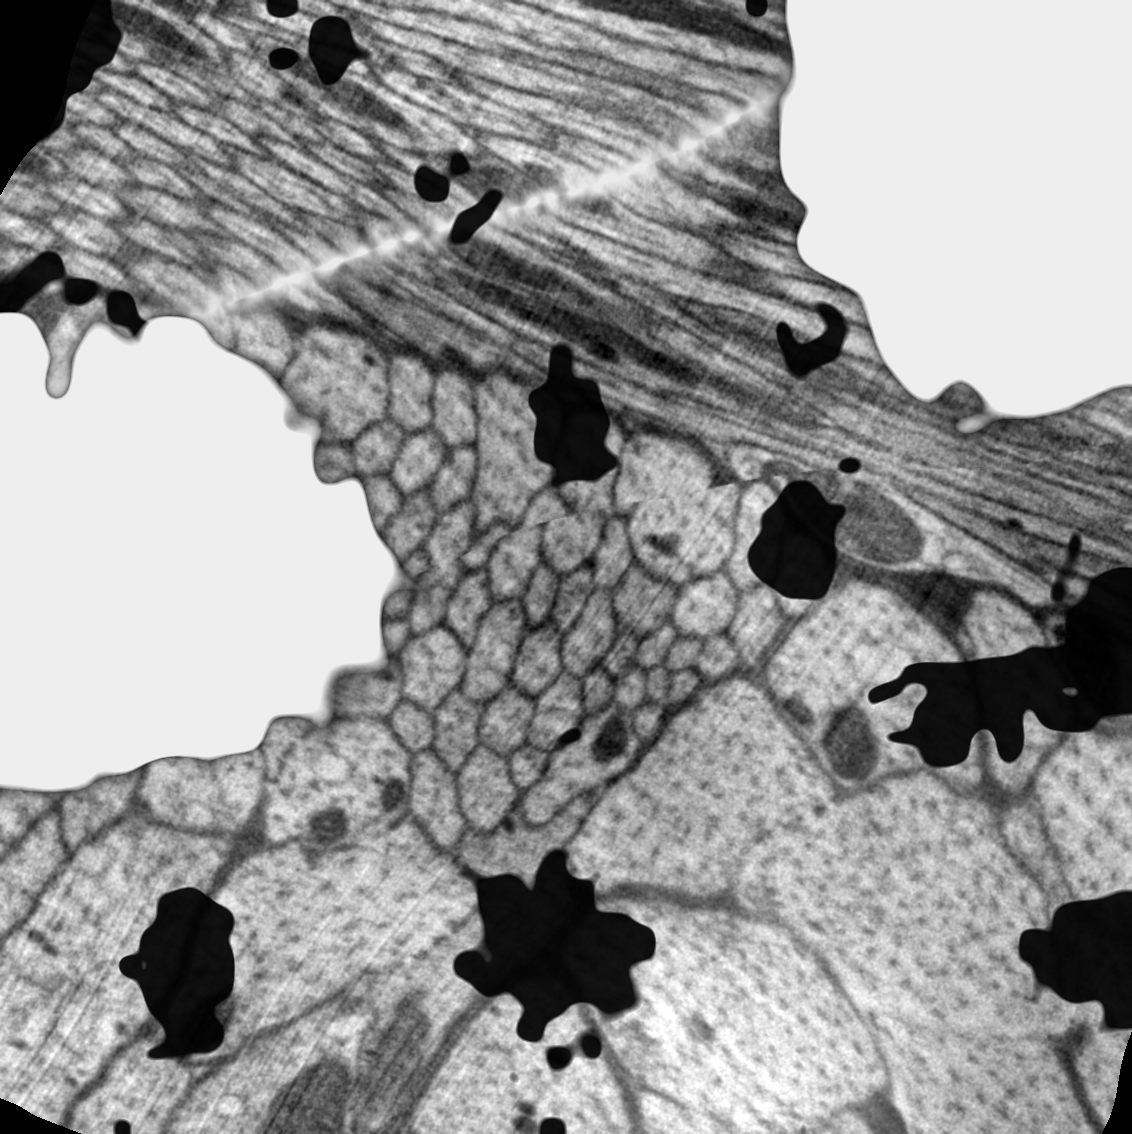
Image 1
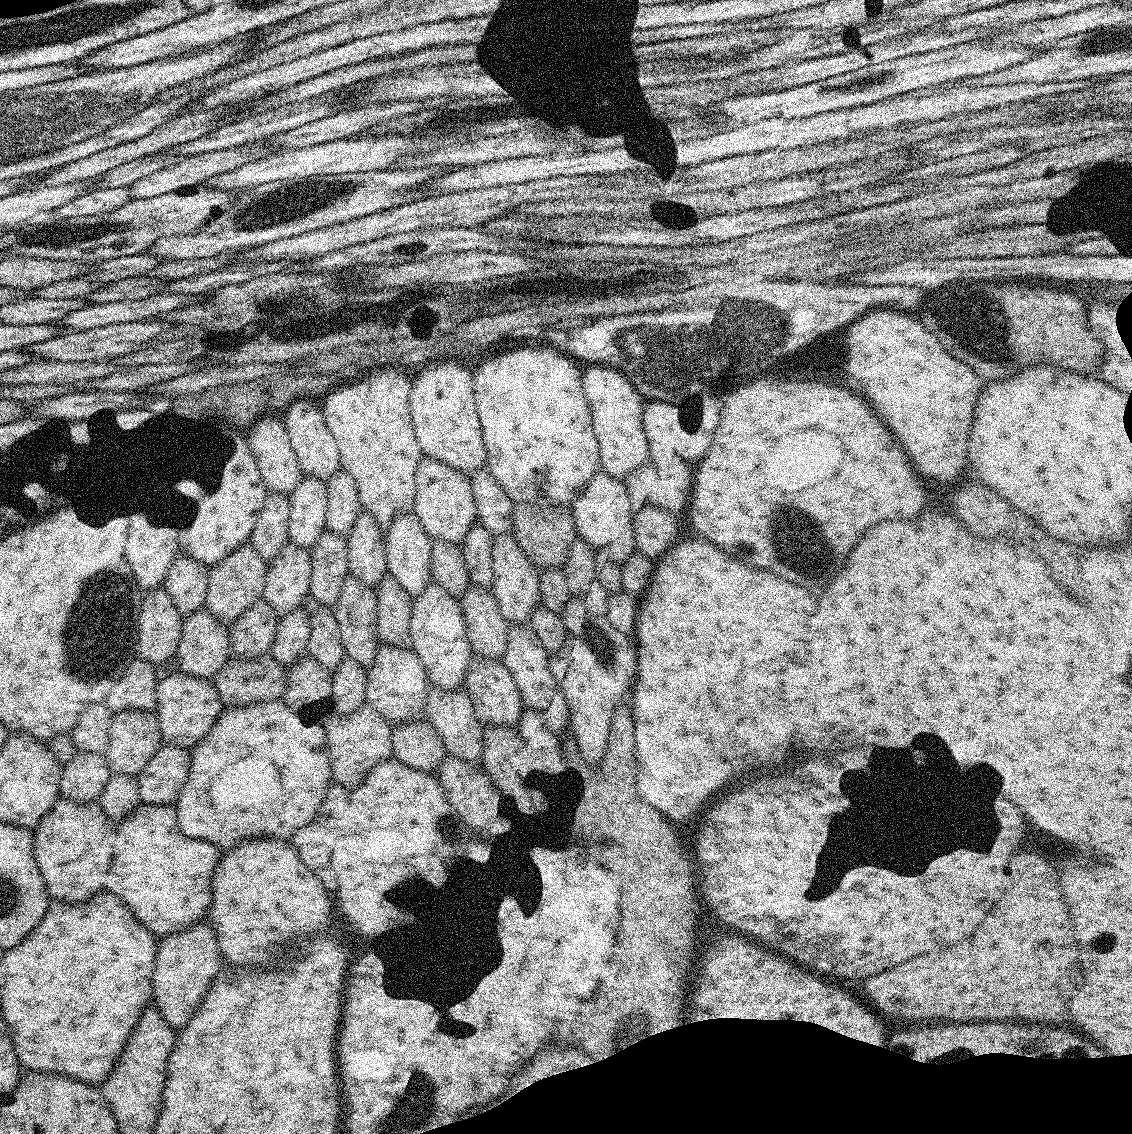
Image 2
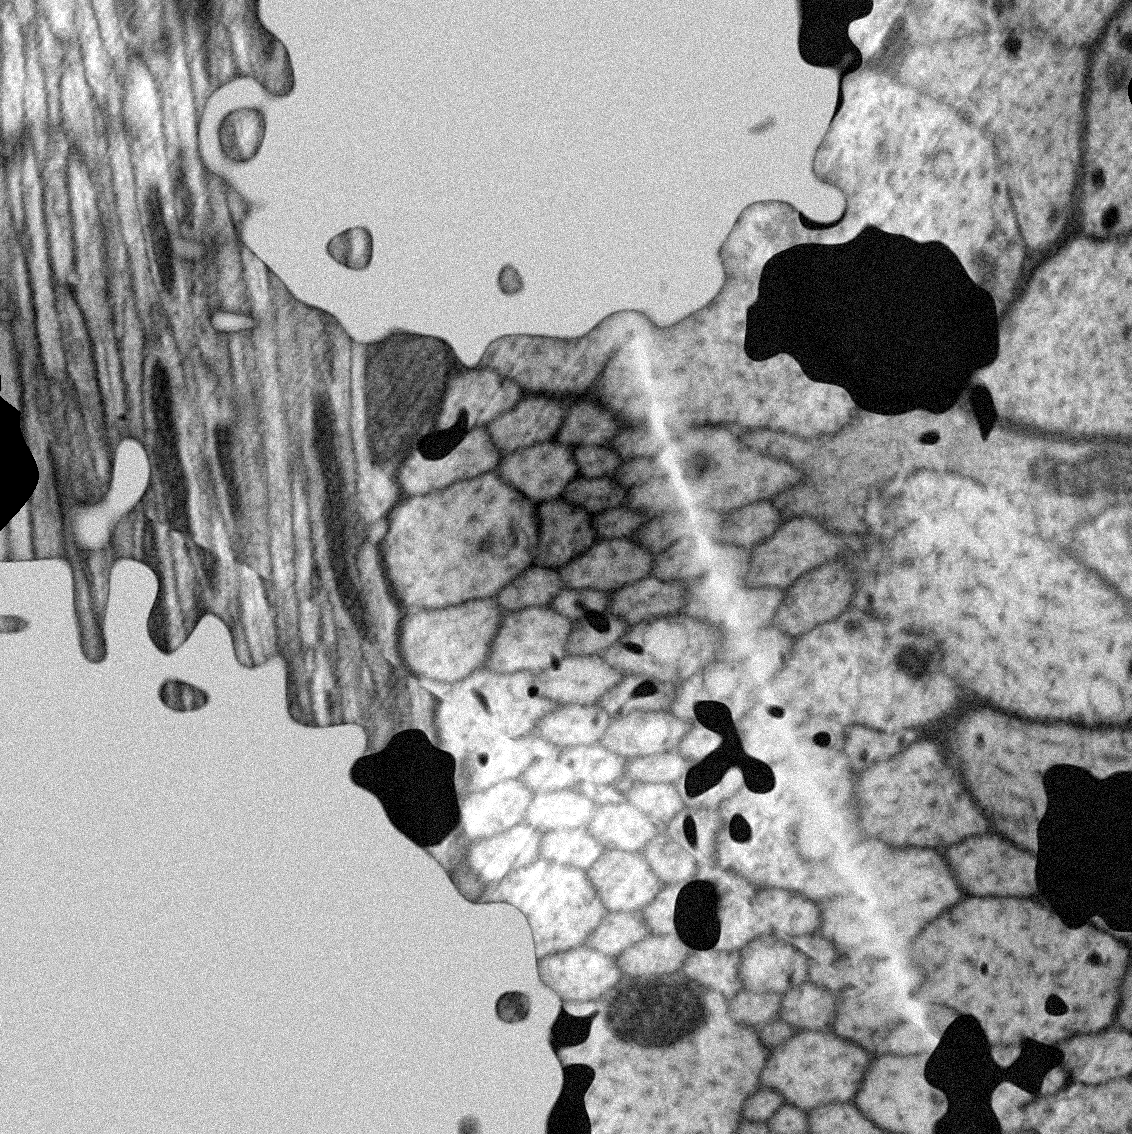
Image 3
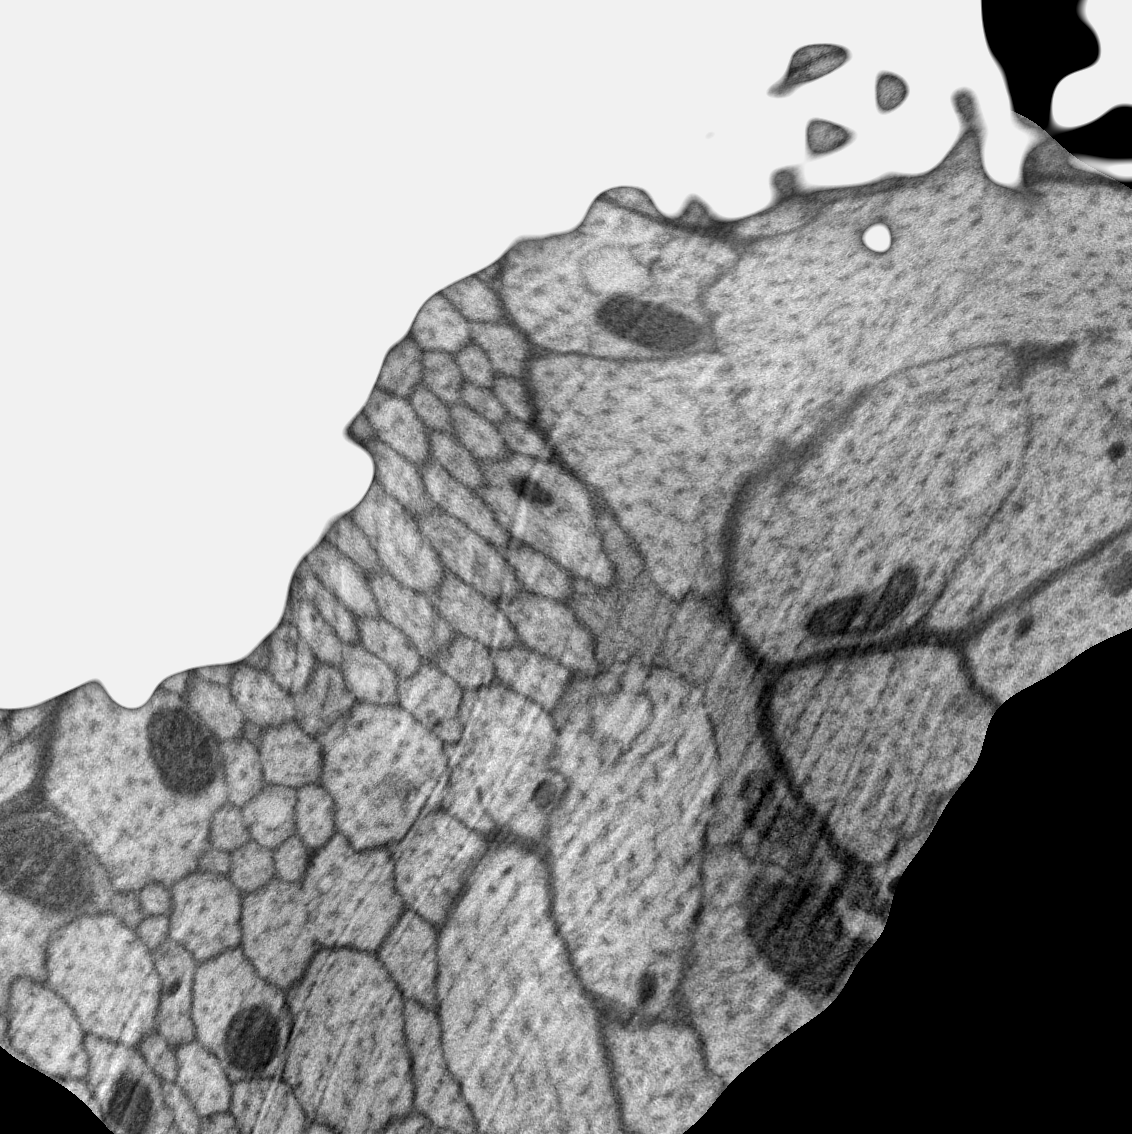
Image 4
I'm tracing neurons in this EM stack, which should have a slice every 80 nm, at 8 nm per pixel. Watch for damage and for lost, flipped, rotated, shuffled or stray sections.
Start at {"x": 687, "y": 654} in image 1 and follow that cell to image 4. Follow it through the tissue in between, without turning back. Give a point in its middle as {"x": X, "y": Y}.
{"x": 475, "y": 367}

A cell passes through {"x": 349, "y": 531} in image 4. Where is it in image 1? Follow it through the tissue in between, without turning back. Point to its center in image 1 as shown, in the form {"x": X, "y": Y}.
{"x": 471, "y": 601}

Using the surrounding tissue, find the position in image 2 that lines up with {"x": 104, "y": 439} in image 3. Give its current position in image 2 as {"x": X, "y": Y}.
{"x": 654, "y": 59}

